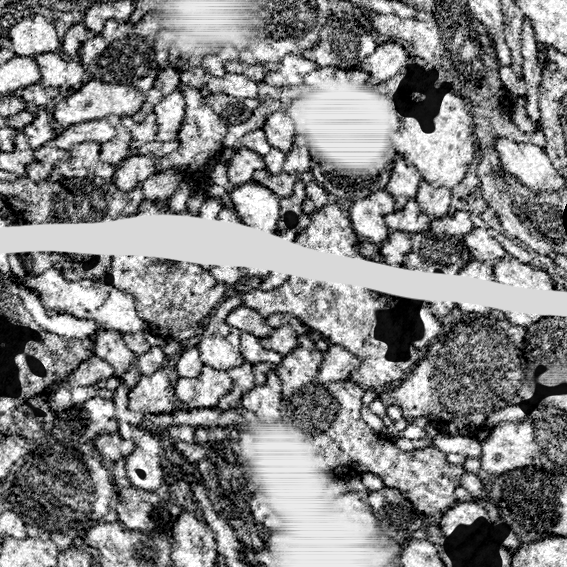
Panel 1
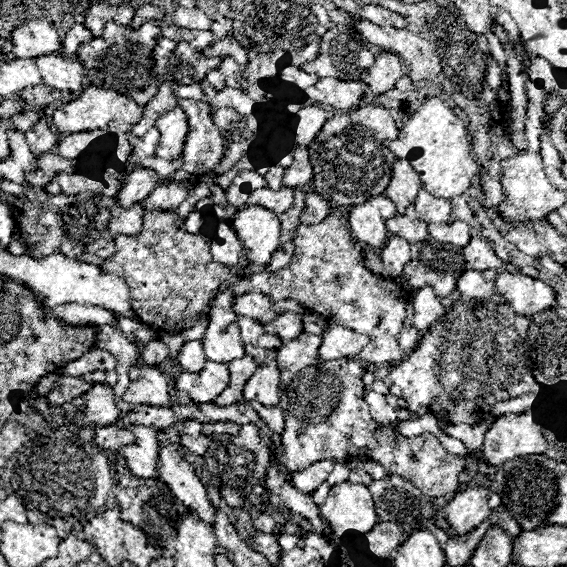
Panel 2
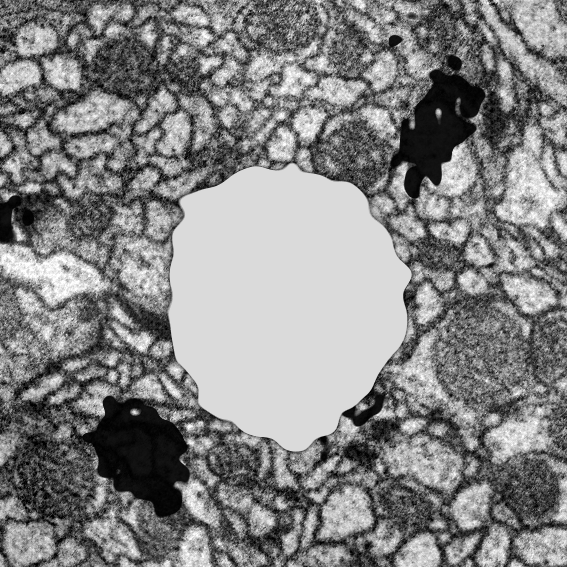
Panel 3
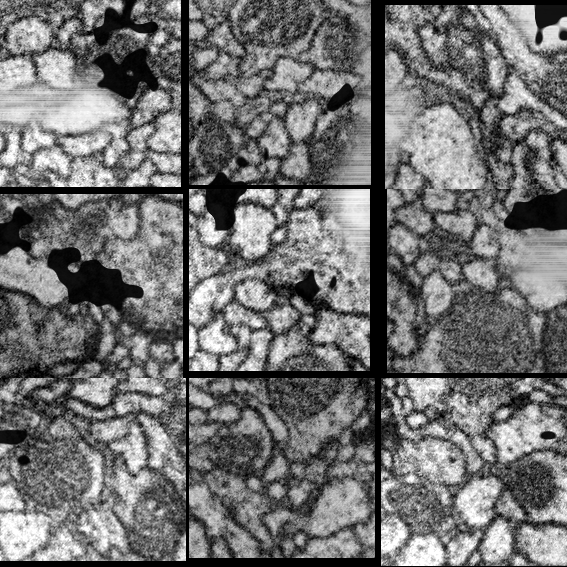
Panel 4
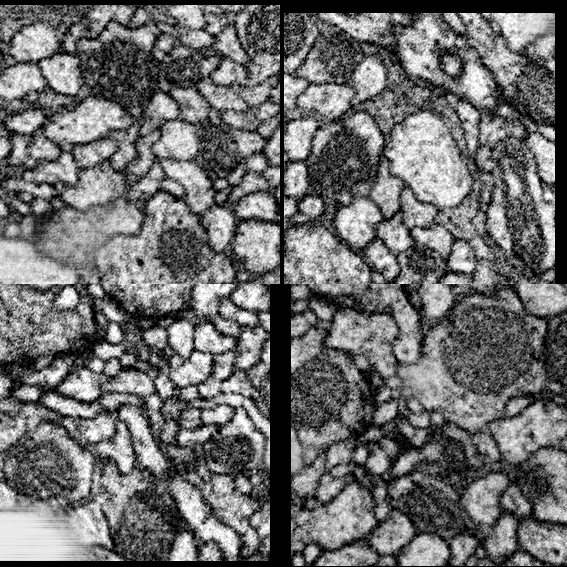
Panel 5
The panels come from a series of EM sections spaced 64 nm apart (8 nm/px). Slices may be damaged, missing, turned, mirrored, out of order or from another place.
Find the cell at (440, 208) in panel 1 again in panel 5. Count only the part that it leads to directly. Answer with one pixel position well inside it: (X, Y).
(416, 214)

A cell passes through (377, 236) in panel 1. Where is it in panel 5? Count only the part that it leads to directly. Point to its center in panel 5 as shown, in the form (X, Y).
(357, 224)

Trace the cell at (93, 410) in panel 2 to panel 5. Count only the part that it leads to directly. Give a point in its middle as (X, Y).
(84, 386)

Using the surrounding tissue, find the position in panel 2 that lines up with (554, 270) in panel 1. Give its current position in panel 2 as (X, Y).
(553, 282)

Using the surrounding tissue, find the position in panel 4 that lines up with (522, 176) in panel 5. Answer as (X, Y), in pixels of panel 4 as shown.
(540, 168)

